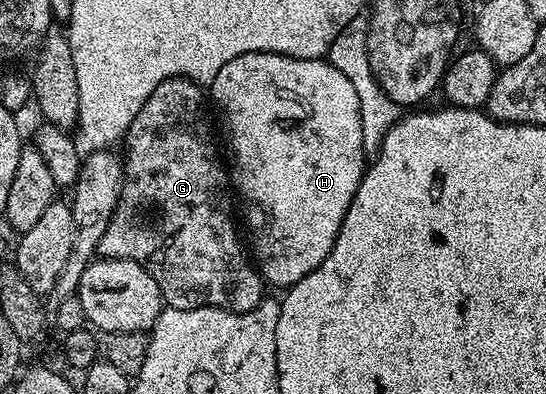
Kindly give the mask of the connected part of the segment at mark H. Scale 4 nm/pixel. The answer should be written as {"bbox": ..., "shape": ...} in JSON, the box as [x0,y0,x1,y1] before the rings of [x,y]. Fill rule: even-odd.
{"bbox":[210,52,366,289],"shape":[[[250,52],[242,53],[223,65],[214,81],[210,84],[210,99],[216,102],[216,107],[220,111],[225,111],[228,116],[224,119],[224,127],[228,130],[228,139],[232,142],[232,151],[236,154],[236,175],[234,171],[234,191],[244,198],[244,203],[248,206],[248,231],[254,238],[260,239],[256,243],[256,255],[258,260],[258,270],[264,276],[265,284],[272,283],[279,289],[293,287],[306,273],[318,269],[322,261],[334,249],[334,241],[340,232],[340,226],[344,224],[346,209],[350,209],[350,201],[358,189],[366,170],[366,154],[363,149],[362,119],[359,117],[358,96],[354,91],[354,86],[350,85],[350,80],[344,73],[328,62],[327,58],[302,60],[295,59],[288,55],[279,55],[276,52]]]}

